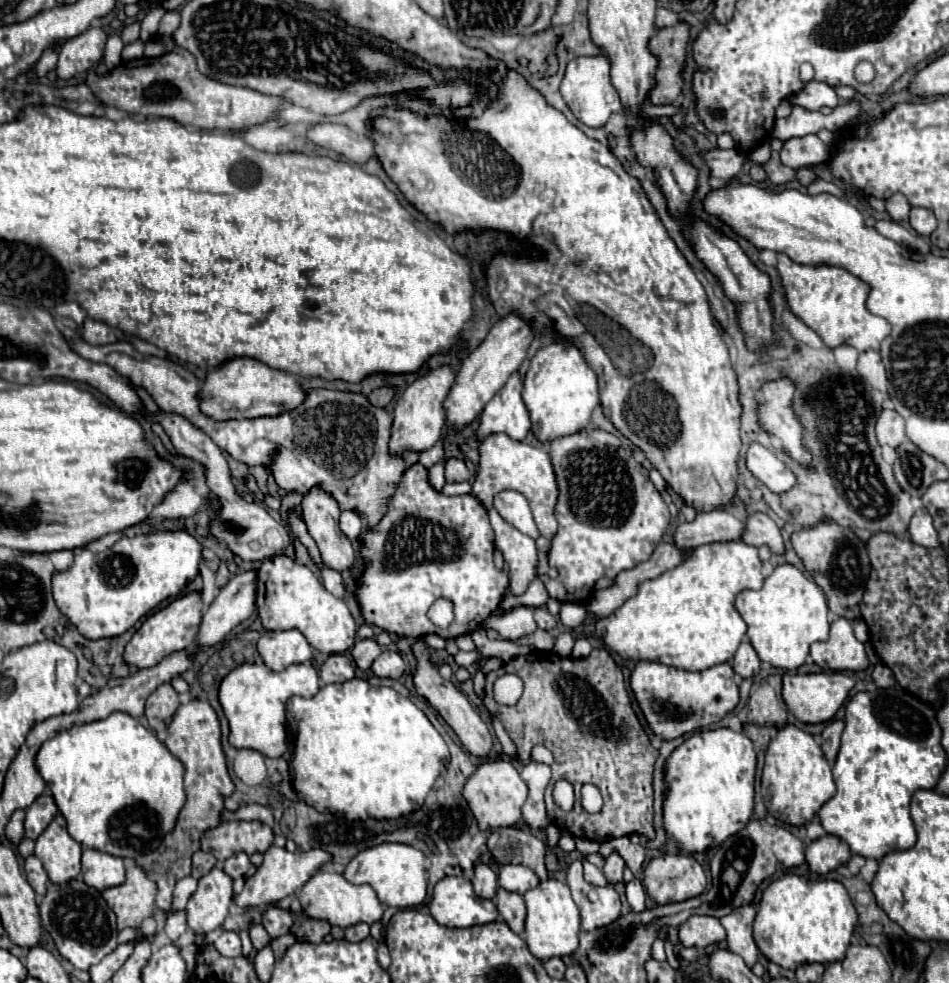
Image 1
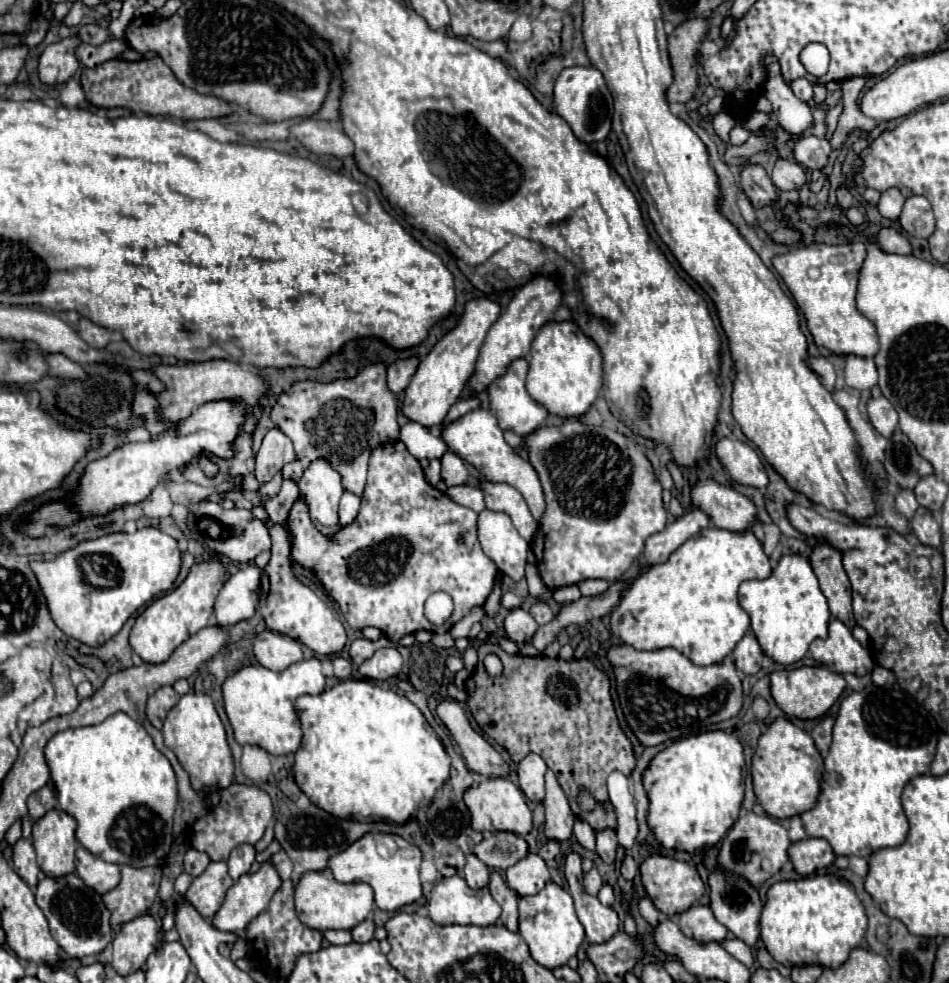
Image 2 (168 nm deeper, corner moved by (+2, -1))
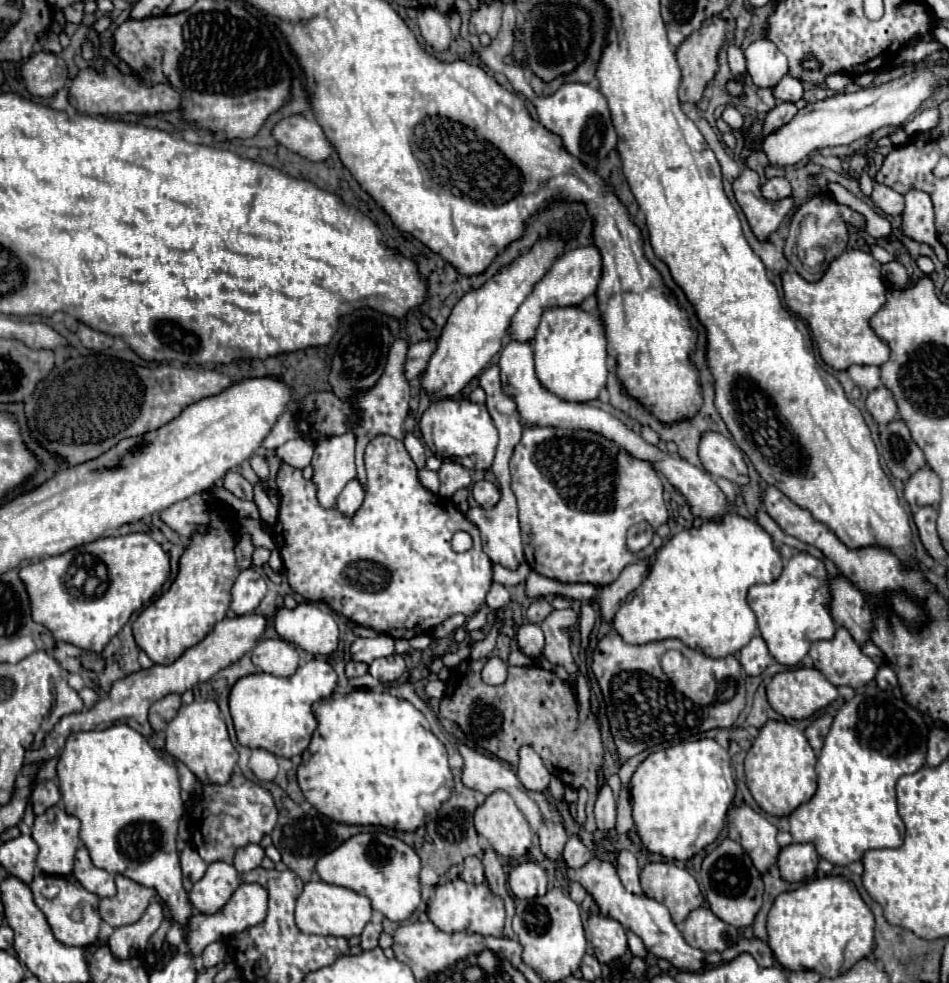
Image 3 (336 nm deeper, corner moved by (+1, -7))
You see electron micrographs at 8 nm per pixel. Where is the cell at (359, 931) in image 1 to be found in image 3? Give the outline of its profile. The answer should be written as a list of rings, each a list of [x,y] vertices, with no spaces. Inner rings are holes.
[[[369,922],[361,934],[361,948],[363,950],[373,950],[377,946],[377,940],[379,940],[379,934],[383,932],[381,924],[373,924]]]

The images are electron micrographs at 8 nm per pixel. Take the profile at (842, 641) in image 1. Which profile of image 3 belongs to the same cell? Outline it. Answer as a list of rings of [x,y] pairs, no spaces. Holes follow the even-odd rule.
[[[839,626],[833,640],[813,642],[809,656],[813,666],[833,684],[861,688],[877,674],[877,664],[865,656],[847,628]]]

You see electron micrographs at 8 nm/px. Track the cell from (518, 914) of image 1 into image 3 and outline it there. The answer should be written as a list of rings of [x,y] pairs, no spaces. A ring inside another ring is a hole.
[[[485,848],[483,850],[483,866],[485,866],[485,880],[489,882],[491,890],[501,896],[505,900],[505,910],[507,910],[507,920],[505,920],[505,930],[503,930],[503,936],[505,938],[511,938],[515,940],[515,932],[511,928],[511,918],[513,918],[513,912],[515,912],[515,906],[513,906],[513,900],[509,898],[507,894],[507,876],[503,872],[503,866],[499,862],[499,856],[491,850],[491,848]]]

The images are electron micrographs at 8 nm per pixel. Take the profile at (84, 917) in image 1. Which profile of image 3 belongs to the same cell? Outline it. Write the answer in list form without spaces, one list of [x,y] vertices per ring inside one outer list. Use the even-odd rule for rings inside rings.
[[[37,870],[33,882],[29,884],[31,890],[33,890],[33,896],[35,896],[35,902],[37,906],[41,908],[41,912],[45,914],[55,938],[63,944],[69,944],[69,946],[87,946],[87,944],[93,944],[97,940],[97,934],[99,934],[99,924],[101,924],[101,918],[97,914],[97,904],[99,904],[99,898],[93,894],[93,892],[87,892],[77,880],[73,874],[67,874],[67,876],[49,876],[49,874],[43,874]],[[45,884],[57,884],[61,888],[61,894],[53,900],[47,900],[41,896],[41,888]]]

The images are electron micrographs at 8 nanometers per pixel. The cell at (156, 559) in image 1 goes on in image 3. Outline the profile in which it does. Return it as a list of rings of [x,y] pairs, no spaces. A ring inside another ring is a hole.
[[[149,534],[109,536],[73,548],[65,554],[23,566],[19,578],[31,602],[31,618],[43,624],[55,640],[83,650],[101,652],[129,620],[167,582],[169,554]]]

